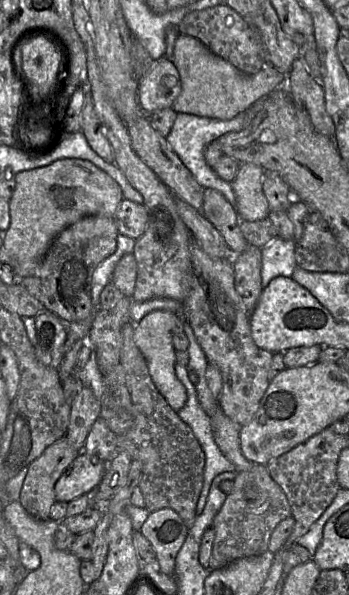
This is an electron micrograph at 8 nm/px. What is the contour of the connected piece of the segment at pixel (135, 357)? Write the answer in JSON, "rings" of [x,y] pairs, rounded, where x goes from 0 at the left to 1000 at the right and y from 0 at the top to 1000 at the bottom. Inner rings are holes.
{"rings":[[[381,541],[350,550],[350,585],[335,615],[298,632],[301,659],[287,672],[304,686],[344,686],[381,703],[378,718],[335,733],[335,756],[361,758],[378,773],[407,780],[395,818],[401,820],[415,854],[441,859],[490,854],[513,864],[536,889],[547,887],[564,866],[562,849],[585,813],[587,763],[550,721],[513,701],[447,654],[421,617],[418,605],[381,573]]]}

